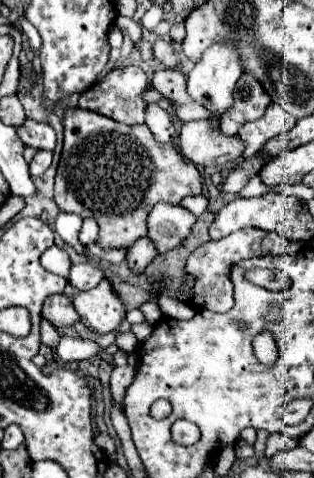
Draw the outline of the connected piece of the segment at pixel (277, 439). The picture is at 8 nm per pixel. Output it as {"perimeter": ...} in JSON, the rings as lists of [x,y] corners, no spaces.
{"perimeter":[[[272,433],[270,439],[268,439],[268,445],[266,445],[266,451],[264,451],[264,457],[270,457],[278,451],[284,451],[284,449],[294,449],[298,443],[282,433]]]}

